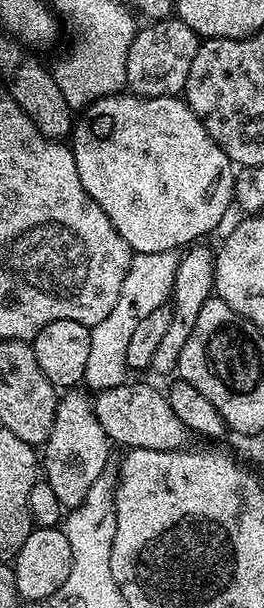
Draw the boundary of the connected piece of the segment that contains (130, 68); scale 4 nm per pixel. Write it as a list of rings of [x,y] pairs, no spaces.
[[[171,16],[157,19],[135,33],[126,65],[127,89],[135,97],[164,98],[179,95],[186,87],[188,71],[196,56],[200,39],[183,21]]]

